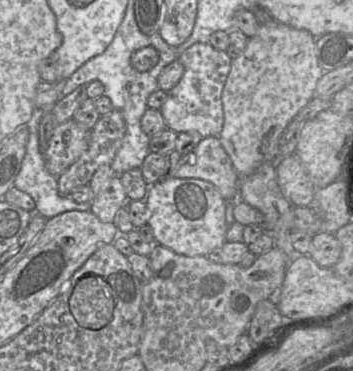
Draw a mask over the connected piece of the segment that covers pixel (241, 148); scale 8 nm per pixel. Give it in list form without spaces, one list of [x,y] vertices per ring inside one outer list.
[[[275,20],[261,25],[257,34],[248,40],[245,50],[232,60],[222,90],[224,122],[218,138],[241,178],[249,176],[265,162],[277,162],[283,131],[315,96],[317,82],[323,74],[316,57],[316,38],[306,30],[295,29]]]

